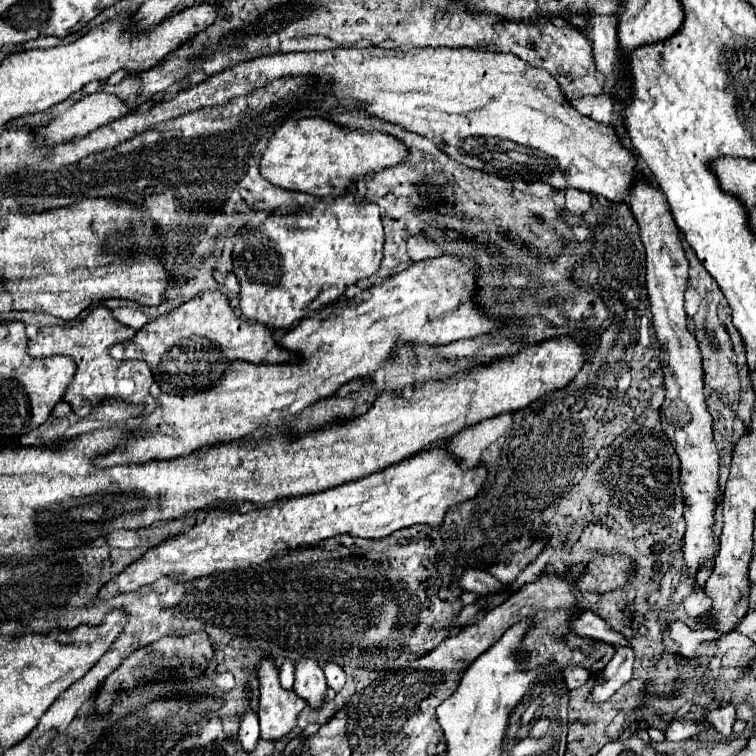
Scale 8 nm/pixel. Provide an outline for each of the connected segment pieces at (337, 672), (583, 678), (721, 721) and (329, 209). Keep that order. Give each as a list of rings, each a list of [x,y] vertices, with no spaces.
[[[331,661],[331,663],[327,663],[323,667],[323,671],[325,671],[325,677],[327,677],[327,685],[339,693],[341,687],[345,685],[345,671],[343,671],[343,667]]]
[[[571,665],[571,667],[565,669],[563,673],[565,673],[563,677],[565,677],[569,689],[577,689],[577,687],[581,687],[583,683],[587,683],[587,679],[589,679],[589,671],[585,671],[583,667],[577,667],[577,665]]]
[[[727,703],[725,707],[711,709],[705,713],[705,719],[711,721],[711,725],[721,733],[721,735],[731,735],[731,727],[735,721],[735,705]]]
[[[353,193],[341,195],[341,197],[337,197],[337,199],[325,199],[325,201],[317,203],[315,207],[297,209],[295,213],[269,213],[267,219],[265,219],[261,225],[257,225],[257,227],[253,227],[253,229],[247,229],[247,227],[245,227],[245,229],[239,229],[239,233],[235,235],[235,239],[237,239],[237,243],[235,243],[235,247],[233,247],[233,273],[237,275],[237,279],[239,279],[239,283],[241,283],[241,303],[239,303],[241,313],[243,313],[251,323],[263,323],[263,325],[267,325],[267,327],[271,327],[271,329],[293,327],[295,323],[299,323],[301,319],[305,319],[305,317],[311,313],[311,305],[313,305],[313,301],[315,301],[319,295],[327,293],[327,303],[333,303],[333,301],[337,301],[337,299],[345,293],[345,289],[347,289],[349,285],[353,285],[353,283],[357,283],[357,281],[361,281],[361,279],[367,279],[367,277],[375,275],[377,269],[379,269],[379,265],[381,265],[381,259],[383,259],[383,241],[385,241],[385,237],[383,237],[383,225],[381,225],[381,217],[379,217],[377,205],[371,205],[371,203],[369,203],[369,205],[355,205]]]

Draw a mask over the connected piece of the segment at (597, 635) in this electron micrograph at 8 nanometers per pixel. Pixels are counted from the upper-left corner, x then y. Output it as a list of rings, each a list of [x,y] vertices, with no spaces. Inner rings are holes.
[[[585,609],[585,613],[571,623],[571,627],[575,629],[575,633],[581,633],[583,637],[593,637],[593,639],[601,639],[601,641],[607,641],[607,643],[613,643],[613,645],[629,647],[625,635],[615,631],[605,619],[601,619],[591,609]]]

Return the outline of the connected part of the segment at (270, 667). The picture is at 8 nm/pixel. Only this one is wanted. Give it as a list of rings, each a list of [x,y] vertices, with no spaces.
[[[271,655],[263,657],[257,667],[259,679],[259,725],[261,739],[283,739],[297,727],[297,717],[305,701],[279,683],[279,669]]]

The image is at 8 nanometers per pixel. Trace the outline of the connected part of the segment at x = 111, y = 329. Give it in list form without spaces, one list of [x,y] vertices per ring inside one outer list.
[[[99,305],[95,307],[89,317],[73,327],[43,327],[39,329],[39,335],[29,341],[29,355],[31,357],[49,357],[49,355],[69,355],[77,363],[77,373],[69,389],[65,391],[65,401],[71,403],[73,413],[77,417],[89,415],[105,397],[113,397],[113,389],[117,385],[117,369],[121,361],[115,361],[109,355],[109,349],[119,343],[119,339],[129,339],[137,331],[119,323],[111,309]]]

